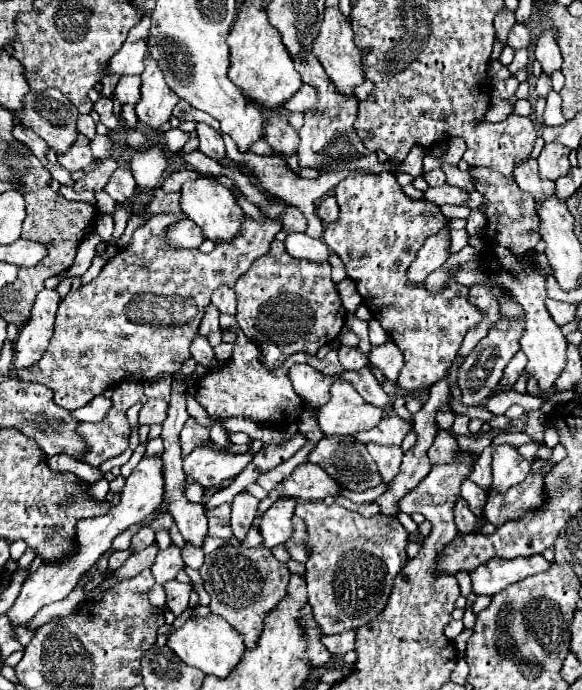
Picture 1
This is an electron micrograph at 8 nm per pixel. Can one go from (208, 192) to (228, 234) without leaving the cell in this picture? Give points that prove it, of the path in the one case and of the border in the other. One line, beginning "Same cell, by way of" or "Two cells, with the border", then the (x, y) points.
Same cell, by way of (214, 214)

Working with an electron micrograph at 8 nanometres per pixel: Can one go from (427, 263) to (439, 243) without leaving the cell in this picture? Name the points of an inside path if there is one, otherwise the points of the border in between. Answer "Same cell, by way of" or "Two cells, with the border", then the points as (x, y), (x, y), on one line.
Same cell, by way of (438, 255)

